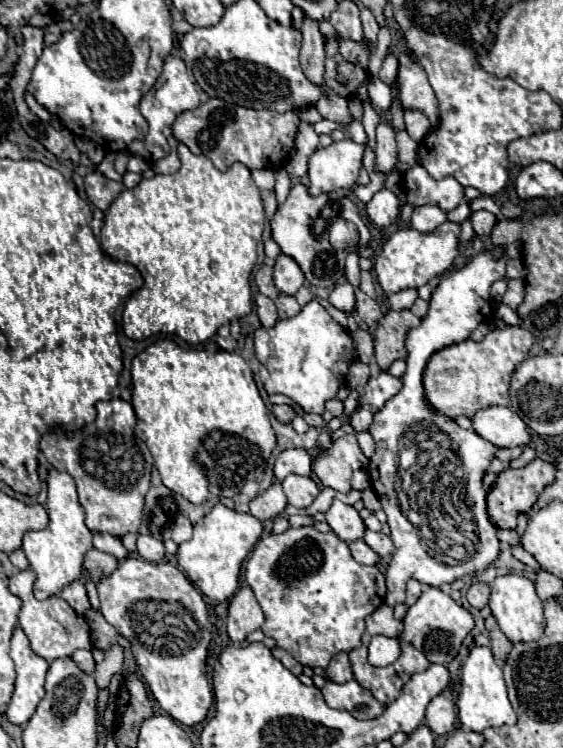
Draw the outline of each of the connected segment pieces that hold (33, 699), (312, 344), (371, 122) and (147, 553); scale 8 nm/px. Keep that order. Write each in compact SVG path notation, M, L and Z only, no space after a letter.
M15 628L13 632L11 658L15 662L17 680L7 708L7 718L11 724L25 726L27 720L35 714L39 700L45 696L43 684L49 664L29 648L29 640L21 628Z
M311 300L297 316L279 320L269 330L259 328L255 332L255 352L259 362L269 370L265 390L269 394L285 394L305 412L313 414L323 414L325 402L337 396L337 390L345 384L345 374L355 360L351 334L341 328L317 300Z
M369 100L363 102L363 110L365 110L363 112L363 126L365 126L365 132L369 136L369 144L375 146L375 128L379 124L379 114L375 112L375 108L371 106Z
M137 536L137 552L149 560L149 562L163 562L165 560L165 546L161 540L153 538L153 536Z

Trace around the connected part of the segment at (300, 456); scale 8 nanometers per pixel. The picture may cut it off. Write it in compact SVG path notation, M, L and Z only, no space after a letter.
M303 448L283 450L275 460L275 478L283 480L289 474L311 476L313 474L313 458Z

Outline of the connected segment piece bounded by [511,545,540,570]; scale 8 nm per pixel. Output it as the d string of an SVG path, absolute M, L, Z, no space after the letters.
M521 545L511 547L511 552L515 558L532 567L535 570L539 570L540 566L535 558L529 554Z

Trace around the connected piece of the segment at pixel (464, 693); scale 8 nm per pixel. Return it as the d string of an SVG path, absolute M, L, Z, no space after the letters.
M475 646L463 664L461 670L461 692L457 698L457 712L461 720L463 730L473 730L473 732L483 732L485 728L499 728L503 724L513 726L517 722L517 716L509 704L507 698L507 688L503 680L503 672L497 666L491 650L487 646Z

